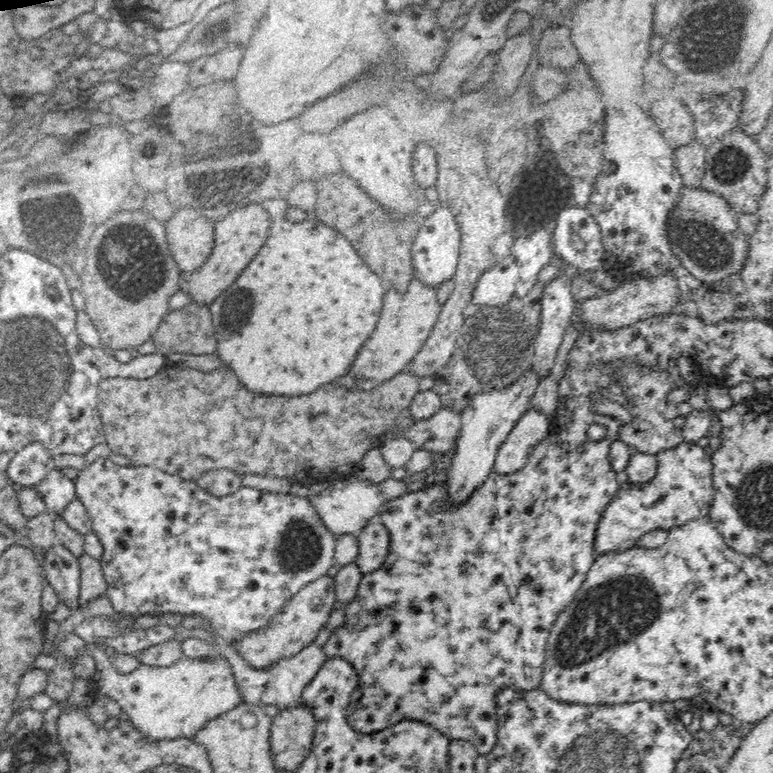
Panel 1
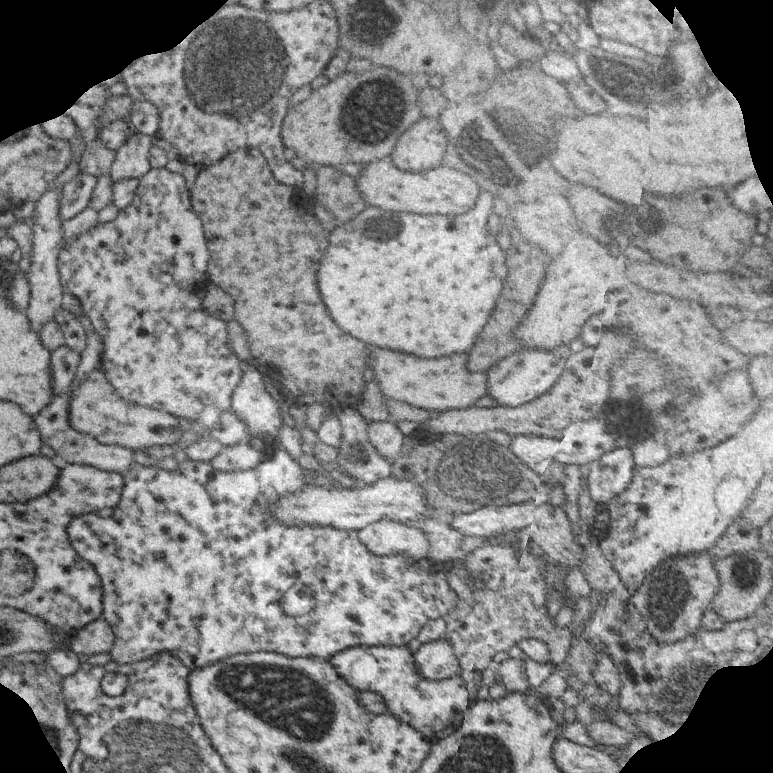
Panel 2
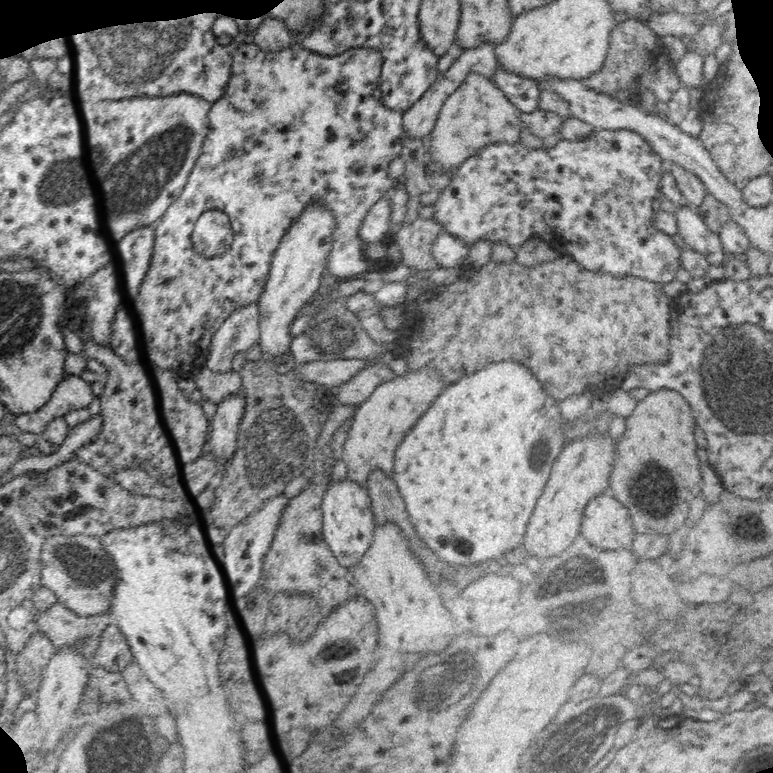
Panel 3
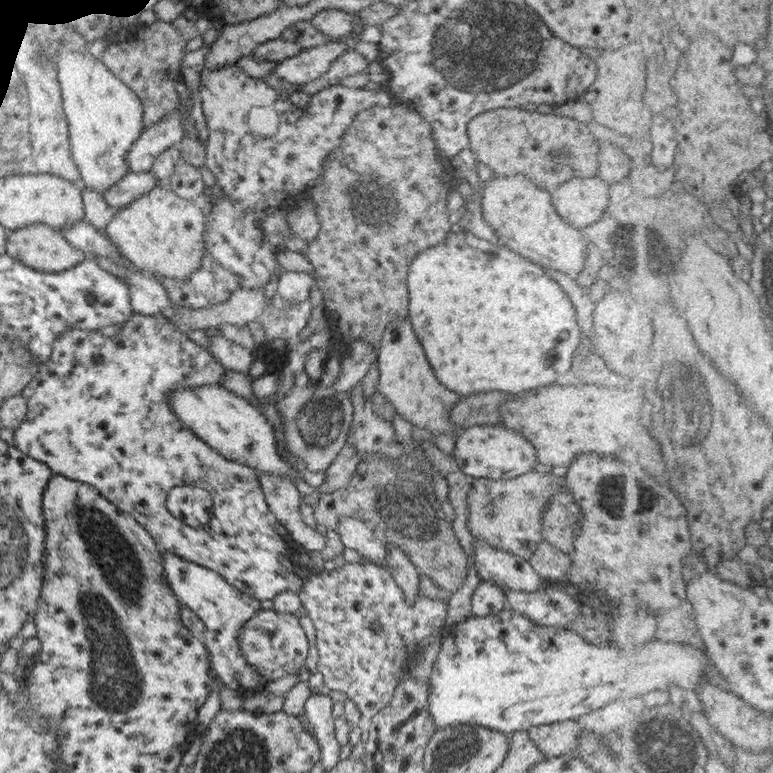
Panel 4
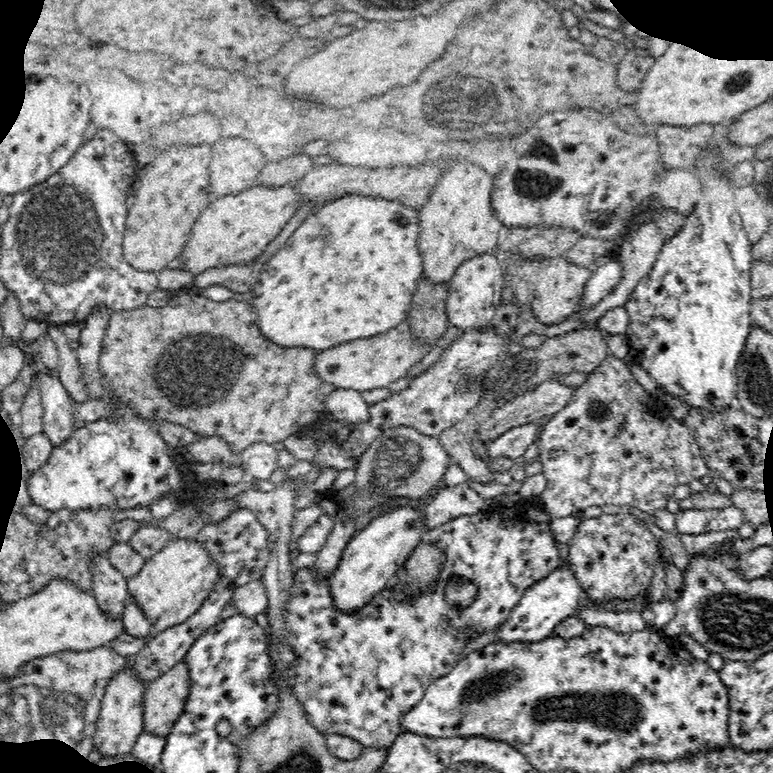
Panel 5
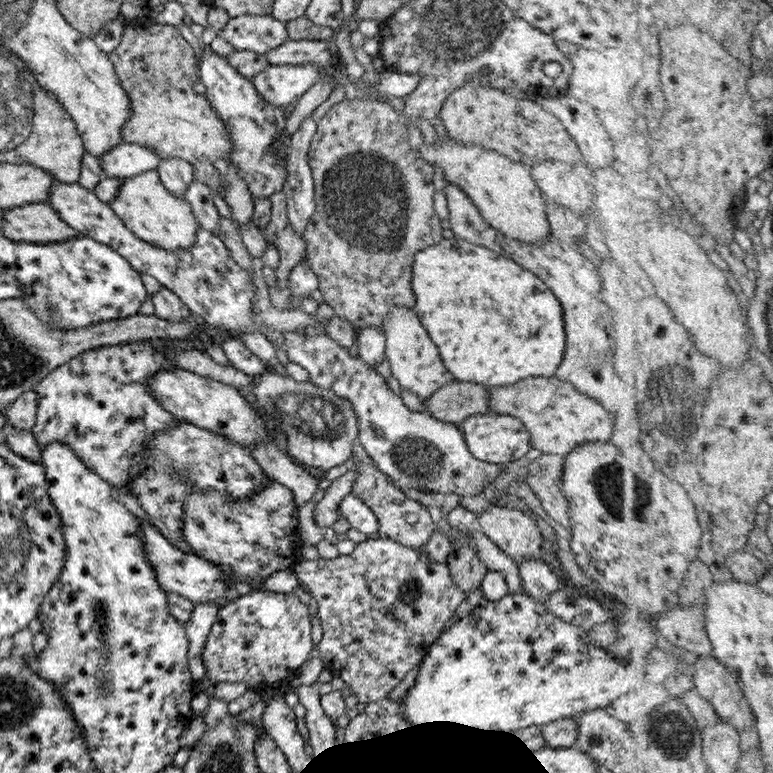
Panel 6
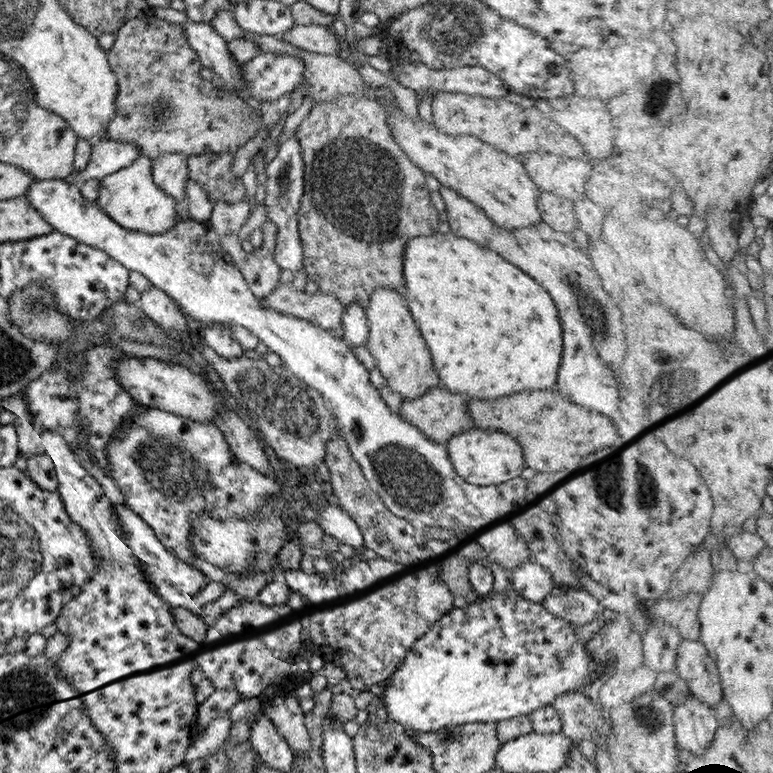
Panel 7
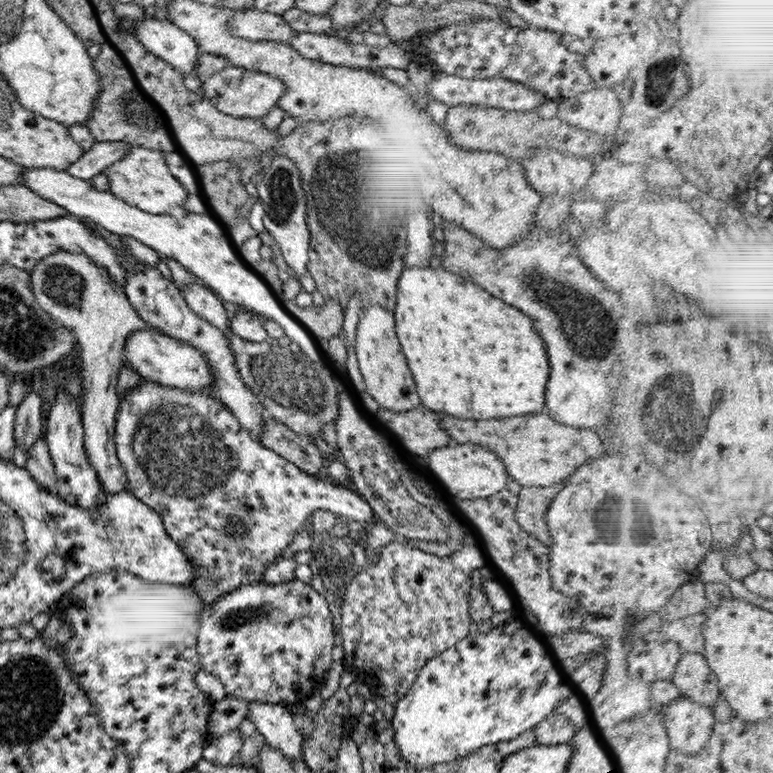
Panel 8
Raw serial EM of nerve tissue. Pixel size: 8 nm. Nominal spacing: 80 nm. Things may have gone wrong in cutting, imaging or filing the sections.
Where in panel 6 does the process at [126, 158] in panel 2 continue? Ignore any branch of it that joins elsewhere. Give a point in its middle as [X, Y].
[276, 84]

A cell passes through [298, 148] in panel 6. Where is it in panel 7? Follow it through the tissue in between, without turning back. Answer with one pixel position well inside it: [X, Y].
[285, 186]

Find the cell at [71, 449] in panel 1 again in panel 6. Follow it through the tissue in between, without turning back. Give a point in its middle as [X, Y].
[453, 31]

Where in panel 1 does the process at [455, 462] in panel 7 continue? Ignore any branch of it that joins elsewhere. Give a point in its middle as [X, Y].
[436, 254]

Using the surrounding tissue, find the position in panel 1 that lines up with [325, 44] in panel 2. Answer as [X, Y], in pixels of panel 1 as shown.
[49, 271]

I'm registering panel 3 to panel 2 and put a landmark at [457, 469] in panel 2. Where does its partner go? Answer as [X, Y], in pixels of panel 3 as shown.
[283, 428]

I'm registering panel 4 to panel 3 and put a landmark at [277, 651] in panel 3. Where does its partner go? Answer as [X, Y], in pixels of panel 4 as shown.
[598, 552]

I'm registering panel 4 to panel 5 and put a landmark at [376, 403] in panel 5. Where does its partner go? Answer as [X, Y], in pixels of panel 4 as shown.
[368, 383]

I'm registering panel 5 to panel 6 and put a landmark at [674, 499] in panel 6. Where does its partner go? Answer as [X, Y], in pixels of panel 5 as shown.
[554, 120]

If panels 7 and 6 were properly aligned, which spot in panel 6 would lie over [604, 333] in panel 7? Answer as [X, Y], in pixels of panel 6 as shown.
[604, 329]

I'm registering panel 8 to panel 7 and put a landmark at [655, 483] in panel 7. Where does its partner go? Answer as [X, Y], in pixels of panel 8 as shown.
[651, 516]

